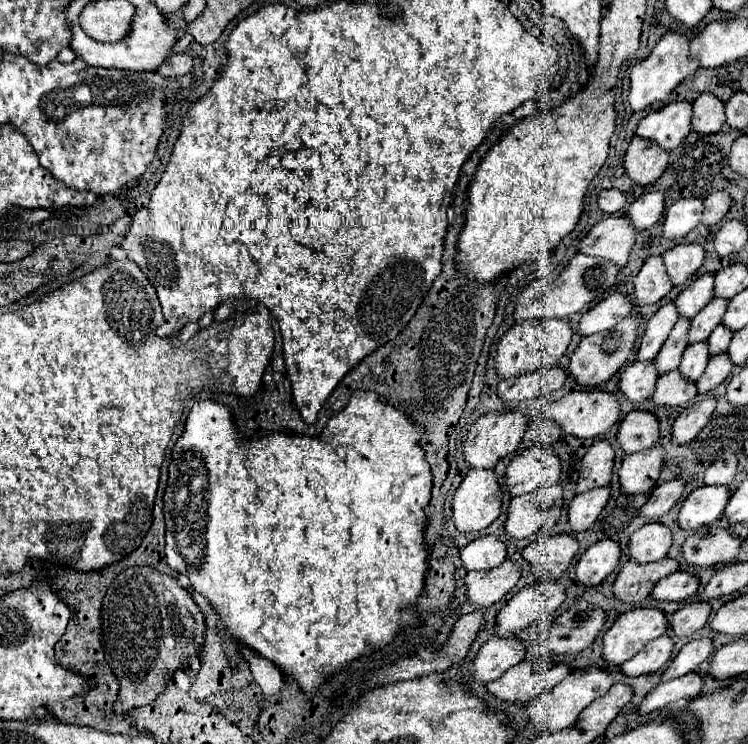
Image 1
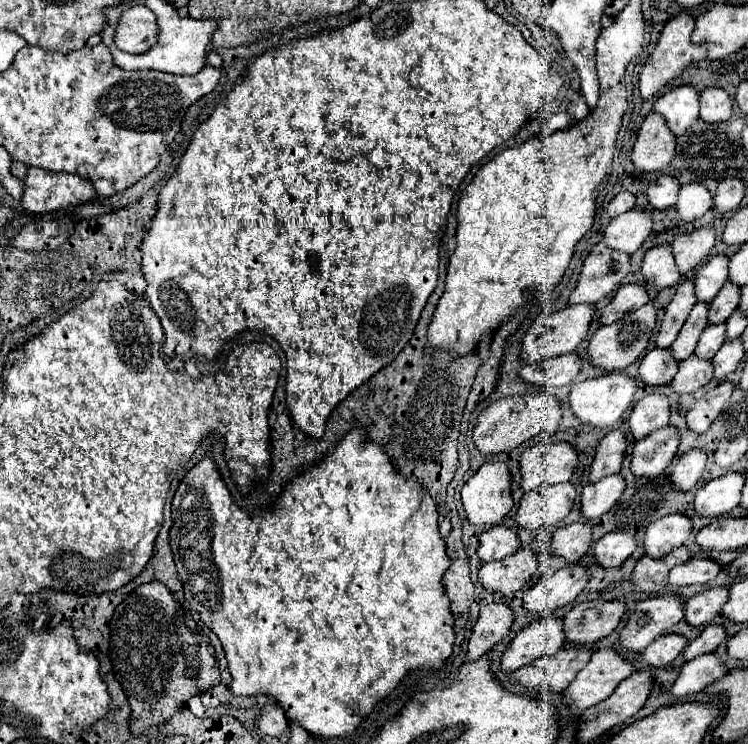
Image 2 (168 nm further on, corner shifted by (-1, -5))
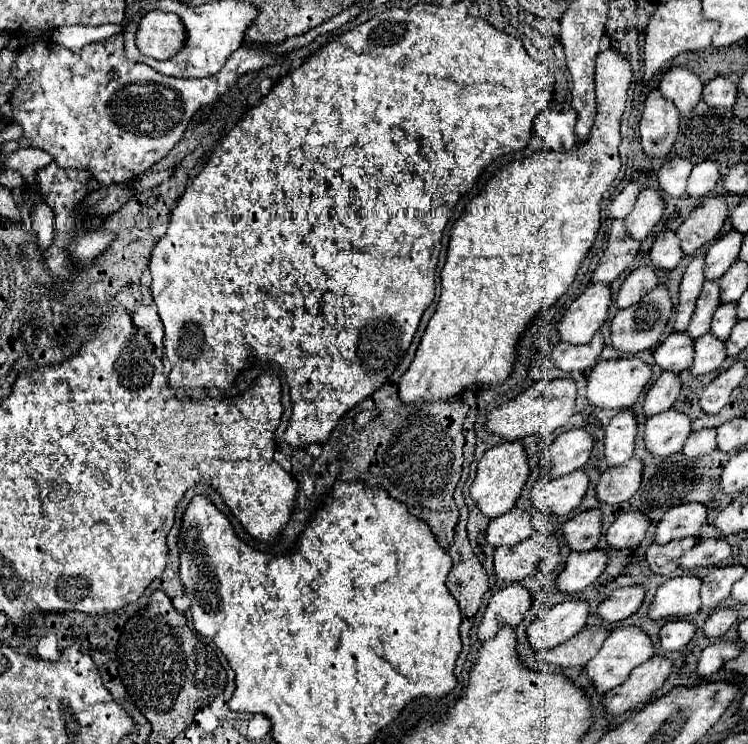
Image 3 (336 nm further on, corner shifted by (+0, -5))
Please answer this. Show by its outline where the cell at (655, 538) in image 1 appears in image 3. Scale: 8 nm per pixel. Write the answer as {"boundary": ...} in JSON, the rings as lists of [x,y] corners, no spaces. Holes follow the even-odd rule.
{"boundary":[[[685,503],[669,509],[657,525],[655,541],[669,543],[673,539],[683,539],[697,535],[701,525],[707,523],[707,507],[701,503]]]}

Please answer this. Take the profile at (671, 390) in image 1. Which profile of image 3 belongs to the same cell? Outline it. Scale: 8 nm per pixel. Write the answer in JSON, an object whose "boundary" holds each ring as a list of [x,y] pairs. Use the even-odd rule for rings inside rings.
{"boundary":[[[709,331],[695,341],[695,361],[691,365],[691,371],[695,375],[715,371],[725,361],[725,357],[725,341],[717,341]]]}

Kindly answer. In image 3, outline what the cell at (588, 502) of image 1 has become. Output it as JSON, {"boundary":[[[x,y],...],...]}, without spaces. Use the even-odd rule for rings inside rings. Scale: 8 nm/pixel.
{"boundary":[[[631,457],[623,465],[607,469],[595,487],[597,499],[609,505],[617,505],[631,499],[641,485],[641,475],[643,475],[643,461],[637,457]]]}

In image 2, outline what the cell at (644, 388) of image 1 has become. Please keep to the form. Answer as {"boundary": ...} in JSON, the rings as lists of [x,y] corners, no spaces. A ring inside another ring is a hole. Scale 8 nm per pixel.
{"boundary":[[[652,349],[646,353],[646,357],[640,363],[638,369],[638,379],[646,387],[660,387],[668,385],[672,377],[678,371],[678,363],[672,359],[670,349]]]}

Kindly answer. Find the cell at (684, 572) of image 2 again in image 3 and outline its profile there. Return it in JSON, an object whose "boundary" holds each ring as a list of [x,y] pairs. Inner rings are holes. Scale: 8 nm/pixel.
{"boundary":[[[703,539],[693,549],[685,551],[679,559],[681,569],[687,573],[719,565],[731,555],[731,545],[725,539]]]}

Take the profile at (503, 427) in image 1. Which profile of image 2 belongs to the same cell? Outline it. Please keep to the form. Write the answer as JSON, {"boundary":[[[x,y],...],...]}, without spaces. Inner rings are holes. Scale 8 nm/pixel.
{"boundary":[[[548,391],[538,393],[526,393],[526,395],[514,395],[508,399],[500,399],[486,407],[474,427],[474,445],[484,455],[496,455],[496,453],[508,453],[516,447],[520,447],[524,441],[536,437],[540,431],[556,433],[558,425],[562,421],[558,399]]]}

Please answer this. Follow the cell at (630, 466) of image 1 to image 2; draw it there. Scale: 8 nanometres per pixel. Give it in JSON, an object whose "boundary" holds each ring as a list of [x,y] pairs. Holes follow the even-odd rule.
{"boundary":[[[662,427],[634,443],[630,469],[636,477],[658,477],[674,459],[680,435],[672,427]]]}

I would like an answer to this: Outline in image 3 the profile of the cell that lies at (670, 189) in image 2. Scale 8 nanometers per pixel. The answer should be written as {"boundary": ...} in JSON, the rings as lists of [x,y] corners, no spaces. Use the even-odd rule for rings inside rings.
{"boundary":[[[673,157],[673,159],[665,161],[657,175],[661,191],[671,197],[683,197],[691,169],[693,169],[693,165],[681,157]]]}

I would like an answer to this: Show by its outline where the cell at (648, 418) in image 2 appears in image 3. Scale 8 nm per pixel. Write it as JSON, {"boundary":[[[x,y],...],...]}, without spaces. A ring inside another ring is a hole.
{"boundary":[[[663,371],[661,377],[647,391],[645,405],[643,405],[645,417],[653,417],[653,415],[673,407],[673,403],[679,397],[679,391],[681,391],[681,377],[679,377],[679,373],[665,373]]]}

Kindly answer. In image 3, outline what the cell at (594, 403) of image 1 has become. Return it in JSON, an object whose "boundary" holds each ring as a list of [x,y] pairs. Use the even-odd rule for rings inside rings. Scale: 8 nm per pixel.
{"boundary":[[[619,357],[599,361],[587,377],[587,399],[591,401],[591,405],[603,409],[629,409],[649,383],[651,375],[653,375],[651,365],[639,357]]]}

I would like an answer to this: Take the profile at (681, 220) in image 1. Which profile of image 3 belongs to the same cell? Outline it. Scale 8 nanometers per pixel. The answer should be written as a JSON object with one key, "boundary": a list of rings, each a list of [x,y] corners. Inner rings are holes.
{"boundary":[[[701,161],[691,171],[691,177],[687,183],[687,195],[705,197],[713,191],[713,187],[719,179],[721,179],[721,171],[717,169],[717,163],[715,161]]]}

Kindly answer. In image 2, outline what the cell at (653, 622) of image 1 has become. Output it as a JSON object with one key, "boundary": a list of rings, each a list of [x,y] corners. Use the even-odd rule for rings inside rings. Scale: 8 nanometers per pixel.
{"boundary":[[[676,593],[640,601],[626,627],[620,631],[620,643],[630,653],[642,653],[656,637],[666,635],[684,617],[684,603]]]}

